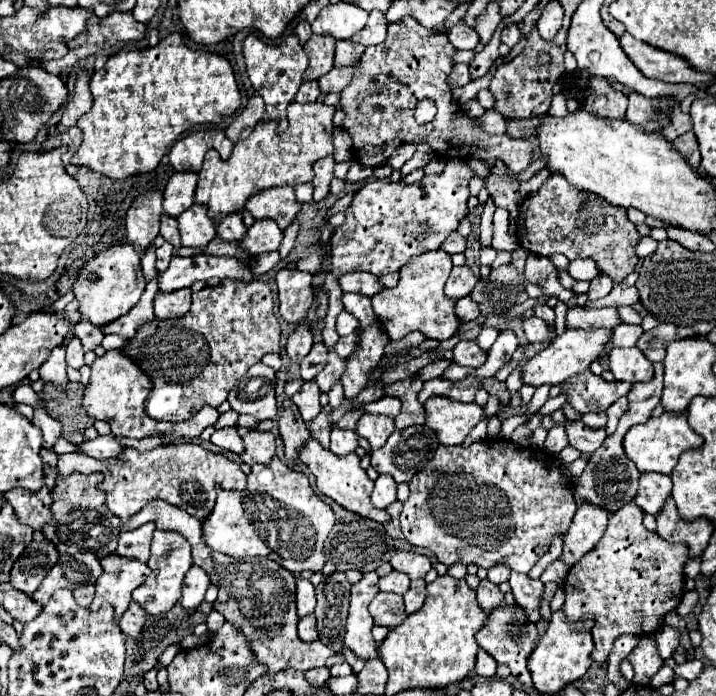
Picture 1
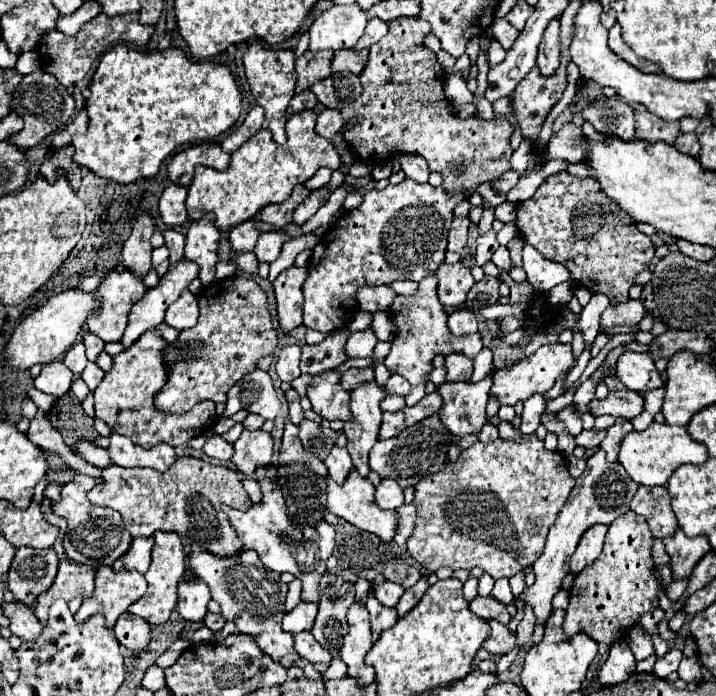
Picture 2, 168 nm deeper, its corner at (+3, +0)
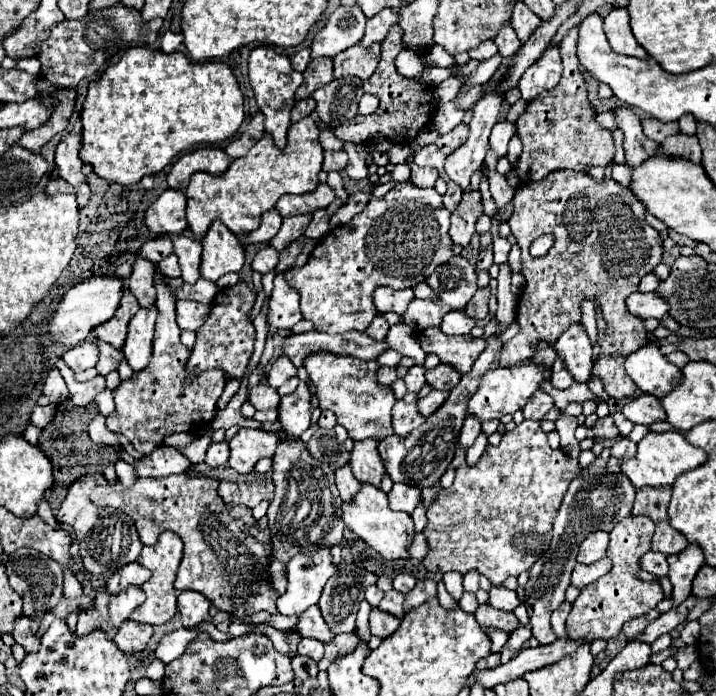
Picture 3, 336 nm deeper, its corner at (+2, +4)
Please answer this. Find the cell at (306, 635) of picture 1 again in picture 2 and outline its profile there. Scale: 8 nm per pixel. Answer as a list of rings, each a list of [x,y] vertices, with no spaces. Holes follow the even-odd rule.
[[[305,630],[305,632],[301,632],[301,634],[295,636],[295,650],[297,650],[297,654],[301,654],[301,658],[309,660],[311,664],[315,664],[315,662],[331,664],[331,660],[333,660],[331,652],[325,650],[325,648],[313,638],[313,634],[311,634],[309,630]]]

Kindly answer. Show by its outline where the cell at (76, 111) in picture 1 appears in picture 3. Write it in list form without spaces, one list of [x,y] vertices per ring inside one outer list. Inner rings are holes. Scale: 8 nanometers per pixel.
[[[66,136],[56,148],[58,176],[72,186],[80,186],[82,182],[86,182],[86,176],[82,174],[84,162],[78,158],[78,152],[80,152],[80,136]]]

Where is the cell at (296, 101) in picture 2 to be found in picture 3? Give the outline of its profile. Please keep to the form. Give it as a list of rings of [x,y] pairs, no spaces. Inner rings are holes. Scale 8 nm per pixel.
[[[306,98],[302,102],[296,102],[294,104],[294,110],[292,110],[292,122],[298,122],[304,116],[310,116],[314,110],[316,110],[316,102],[312,98]]]

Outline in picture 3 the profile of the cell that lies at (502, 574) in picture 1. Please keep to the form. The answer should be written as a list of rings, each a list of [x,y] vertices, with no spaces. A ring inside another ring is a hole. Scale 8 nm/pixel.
[[[494,586],[490,590],[490,600],[488,604],[492,608],[498,608],[498,610],[504,610],[504,612],[514,612],[514,608],[520,604],[518,600],[518,594],[514,590],[508,590],[504,586]]]

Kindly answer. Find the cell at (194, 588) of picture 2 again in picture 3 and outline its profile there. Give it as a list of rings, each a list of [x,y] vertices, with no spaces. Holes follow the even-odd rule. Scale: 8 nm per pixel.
[[[180,592],[178,594],[178,612],[182,616],[182,626],[184,628],[196,628],[202,622],[210,620],[208,614],[210,600],[206,600],[198,592]]]

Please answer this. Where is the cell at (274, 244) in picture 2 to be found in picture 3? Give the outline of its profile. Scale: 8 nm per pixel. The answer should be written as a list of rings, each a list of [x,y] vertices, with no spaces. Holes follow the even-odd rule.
[[[266,246],[256,254],[256,258],[252,262],[252,268],[260,274],[268,274],[276,268],[276,264],[278,264],[278,252],[272,246]]]

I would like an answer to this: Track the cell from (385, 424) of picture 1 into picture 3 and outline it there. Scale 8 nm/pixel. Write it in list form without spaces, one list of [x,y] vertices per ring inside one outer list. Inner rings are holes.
[[[398,400],[392,408],[392,426],[394,426],[394,434],[398,434],[398,436],[410,434],[414,428],[424,424],[424,420],[426,418],[418,412],[416,402],[406,404],[404,400]]]

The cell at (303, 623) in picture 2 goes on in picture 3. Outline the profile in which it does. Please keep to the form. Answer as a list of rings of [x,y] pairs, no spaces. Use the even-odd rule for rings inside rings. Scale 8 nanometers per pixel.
[[[310,606],[306,612],[302,612],[296,630],[300,632],[300,636],[310,636],[310,638],[316,638],[316,640],[320,640],[320,642],[332,642],[334,636],[336,636],[336,634],[326,626],[326,622],[324,622],[318,606]]]

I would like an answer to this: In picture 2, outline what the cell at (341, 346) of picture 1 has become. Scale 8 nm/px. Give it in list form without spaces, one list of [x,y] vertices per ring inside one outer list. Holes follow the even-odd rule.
[[[361,330],[361,332],[351,332],[347,342],[345,342],[345,354],[347,358],[367,358],[373,356],[373,348],[377,344],[377,338],[373,330]]]

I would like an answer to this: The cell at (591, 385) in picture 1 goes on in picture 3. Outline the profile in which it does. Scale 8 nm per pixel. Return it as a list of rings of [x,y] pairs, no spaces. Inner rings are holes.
[[[642,394],[642,396],[636,396],[634,400],[628,400],[622,406],[622,414],[634,424],[644,424],[648,428],[658,420],[666,420],[660,400],[650,394]]]

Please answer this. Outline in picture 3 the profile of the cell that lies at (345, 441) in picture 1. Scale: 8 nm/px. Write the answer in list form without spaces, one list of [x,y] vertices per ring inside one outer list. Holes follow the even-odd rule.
[[[344,466],[344,468],[336,470],[336,488],[340,490],[340,496],[342,496],[342,500],[346,500],[346,502],[352,502],[354,496],[358,494],[360,482],[354,478],[350,466]]]

